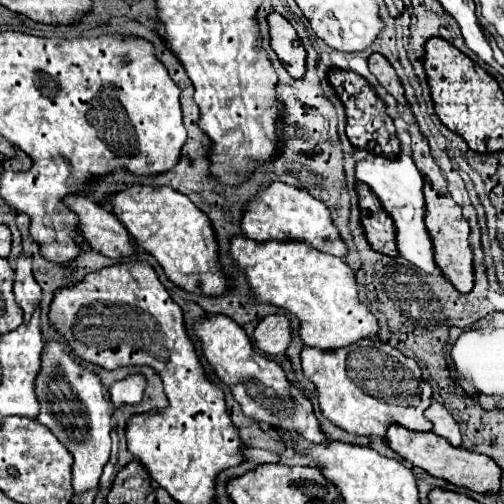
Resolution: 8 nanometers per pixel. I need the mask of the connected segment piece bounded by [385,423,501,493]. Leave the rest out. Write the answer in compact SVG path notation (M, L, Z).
M389 425L387 435L385 435L387 445L401 455L407 463L425 469L429 475L445 479L457 487L467 487L469 491L477 491L477 493L491 493L491 491L499 491L499 477L501 477L501 469L495 465L495 461L487 455L479 455L479 453L471 453L465 451L461 447L453 447L447 439L435 435L435 433L425 433L425 431L409 431L401 425Z

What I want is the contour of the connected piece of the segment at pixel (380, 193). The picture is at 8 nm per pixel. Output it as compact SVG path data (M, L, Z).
M401 145L401 153L393 159L387 157L373 157L373 159L357 159L355 163L355 179L369 185L373 195L381 201L383 209L391 215L395 229L397 229L397 251L401 257L417 265L425 273L435 271L435 259L433 259L433 243L425 229L423 215L425 215L425 199L423 199L423 177L417 171L411 149L407 145Z

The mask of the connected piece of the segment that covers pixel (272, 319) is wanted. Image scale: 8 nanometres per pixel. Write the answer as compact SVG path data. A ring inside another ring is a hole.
M267 315L255 327L253 339L255 339L255 345L261 353L271 355L271 357L283 355L289 341L291 341L289 319L285 315Z

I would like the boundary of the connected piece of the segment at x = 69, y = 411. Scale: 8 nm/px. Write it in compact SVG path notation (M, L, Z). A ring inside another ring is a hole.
M61 339L45 345L41 361L41 373L37 377L37 399L41 403L41 413L37 421L49 427L73 455L73 493L81 495L97 489L103 467L111 455L111 411L105 389L95 373L81 367L81 363L67 353Z

